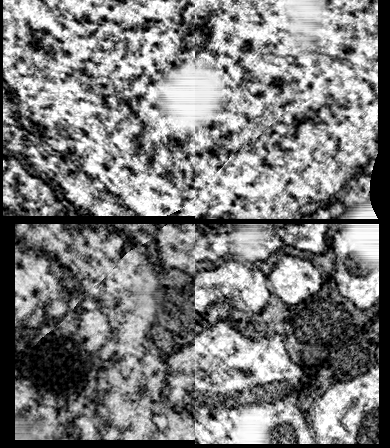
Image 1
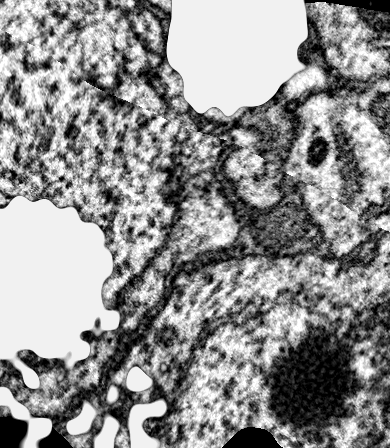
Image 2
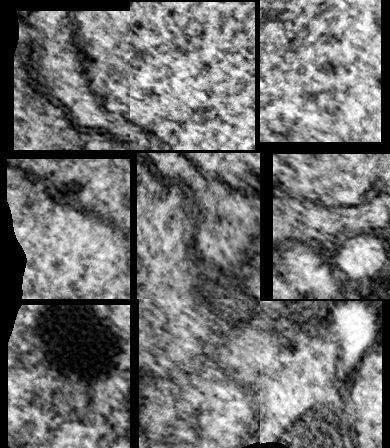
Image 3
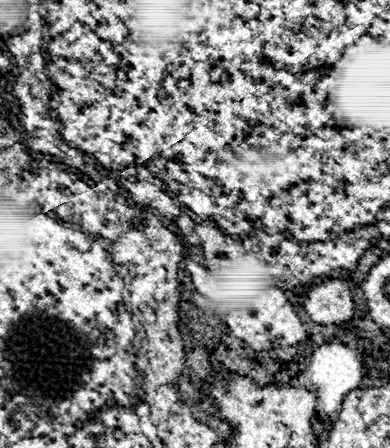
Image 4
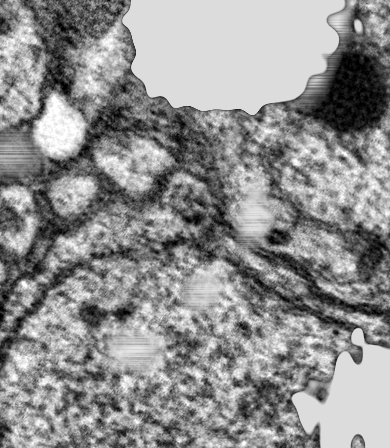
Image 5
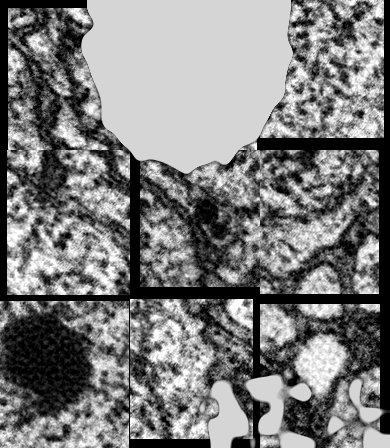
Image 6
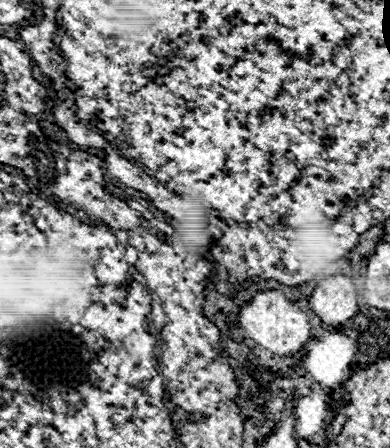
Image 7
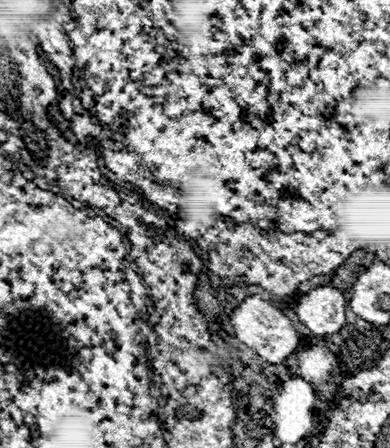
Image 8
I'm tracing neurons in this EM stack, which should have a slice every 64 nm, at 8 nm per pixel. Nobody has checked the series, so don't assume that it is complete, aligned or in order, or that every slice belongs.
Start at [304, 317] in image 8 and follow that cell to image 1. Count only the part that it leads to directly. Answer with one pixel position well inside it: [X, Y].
[294, 280]

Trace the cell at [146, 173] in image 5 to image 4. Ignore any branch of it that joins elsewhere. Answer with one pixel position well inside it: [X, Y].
[268, 318]

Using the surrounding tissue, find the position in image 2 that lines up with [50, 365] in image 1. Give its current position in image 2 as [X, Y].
[312, 385]

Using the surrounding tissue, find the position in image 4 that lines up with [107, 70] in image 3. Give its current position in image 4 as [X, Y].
[73, 99]

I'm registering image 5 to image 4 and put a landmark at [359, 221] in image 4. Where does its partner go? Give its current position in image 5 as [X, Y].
[59, 286]

